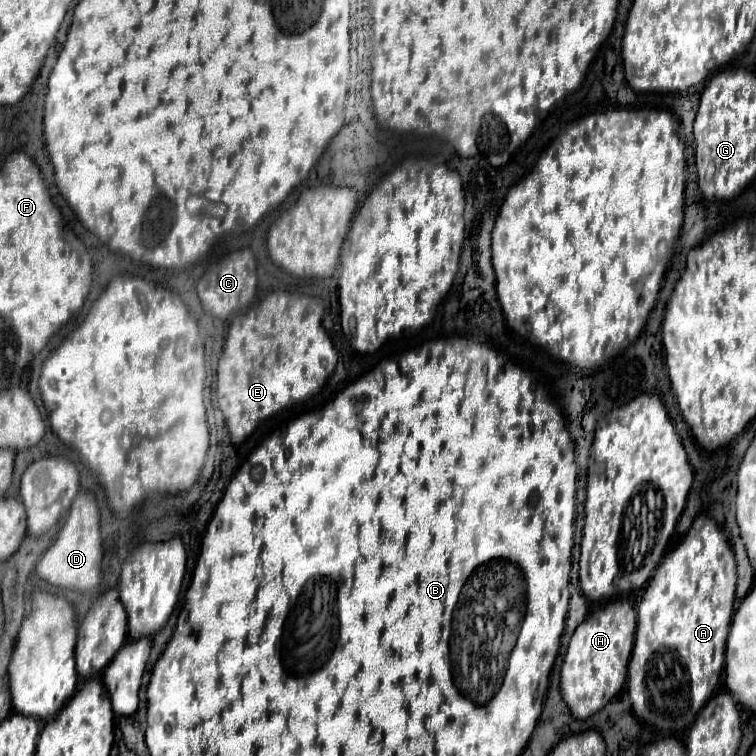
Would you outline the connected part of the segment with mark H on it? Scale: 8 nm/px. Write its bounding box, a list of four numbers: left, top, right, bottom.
[561,601,637,719]

